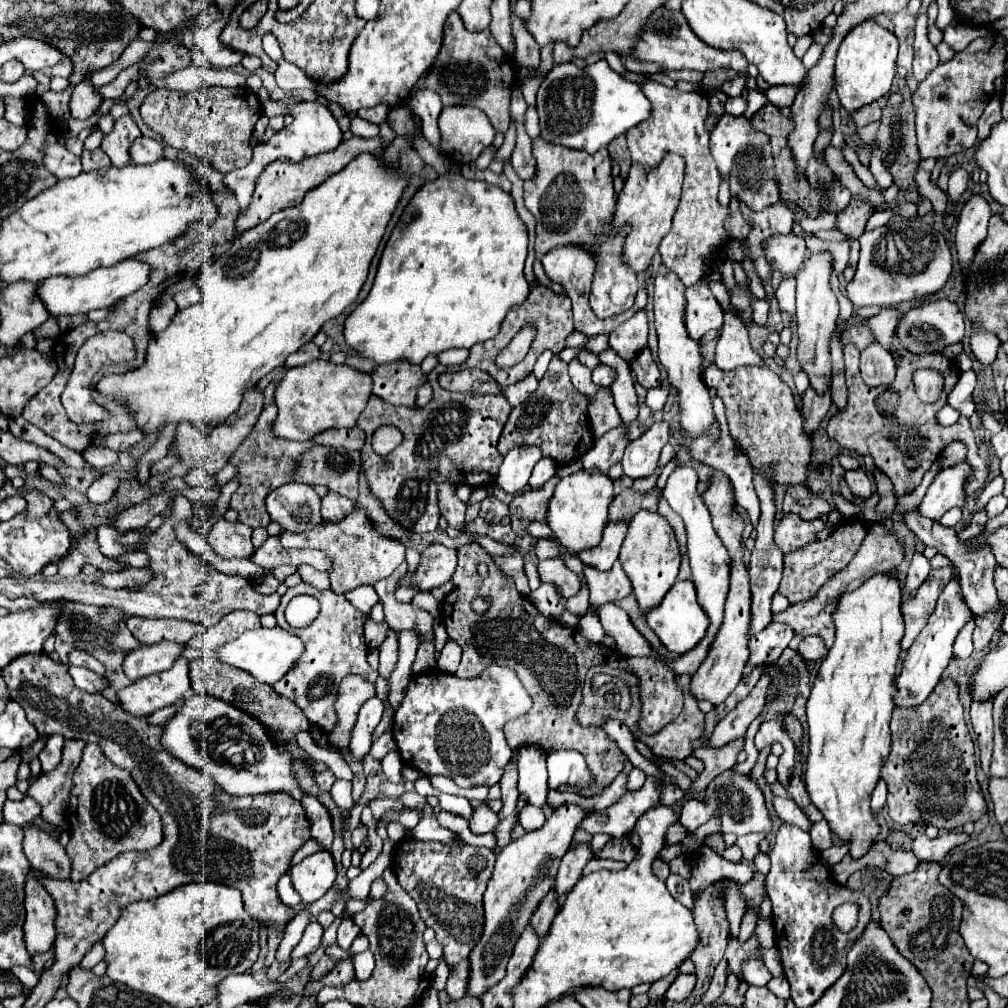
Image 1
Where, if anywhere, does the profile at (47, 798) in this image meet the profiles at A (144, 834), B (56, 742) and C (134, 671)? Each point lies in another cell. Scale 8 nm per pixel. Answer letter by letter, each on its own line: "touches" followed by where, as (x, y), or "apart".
A: touches (71, 787)
B: touches (60, 758)
C: apart

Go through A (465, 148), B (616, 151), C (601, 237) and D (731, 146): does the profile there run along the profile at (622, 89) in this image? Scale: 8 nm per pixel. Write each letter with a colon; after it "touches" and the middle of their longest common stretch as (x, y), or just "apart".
A: apart
B: touches (615, 138)
C: touches (571, 147)
D: apart

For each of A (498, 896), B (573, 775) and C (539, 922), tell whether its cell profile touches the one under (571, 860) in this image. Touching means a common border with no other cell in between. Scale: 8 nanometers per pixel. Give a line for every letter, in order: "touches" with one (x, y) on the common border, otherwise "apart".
A: touches (558, 868)
B: apart
C: touches (555, 894)

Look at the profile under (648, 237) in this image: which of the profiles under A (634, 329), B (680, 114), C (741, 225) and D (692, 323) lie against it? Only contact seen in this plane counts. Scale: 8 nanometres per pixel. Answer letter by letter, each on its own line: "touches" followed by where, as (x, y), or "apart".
A: apart
B: touches (680, 191)
C: apart
D: apart

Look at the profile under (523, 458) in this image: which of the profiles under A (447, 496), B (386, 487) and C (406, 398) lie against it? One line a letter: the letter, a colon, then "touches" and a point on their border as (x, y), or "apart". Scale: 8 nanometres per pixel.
A: apart
B: touches (498, 471)
C: apart

